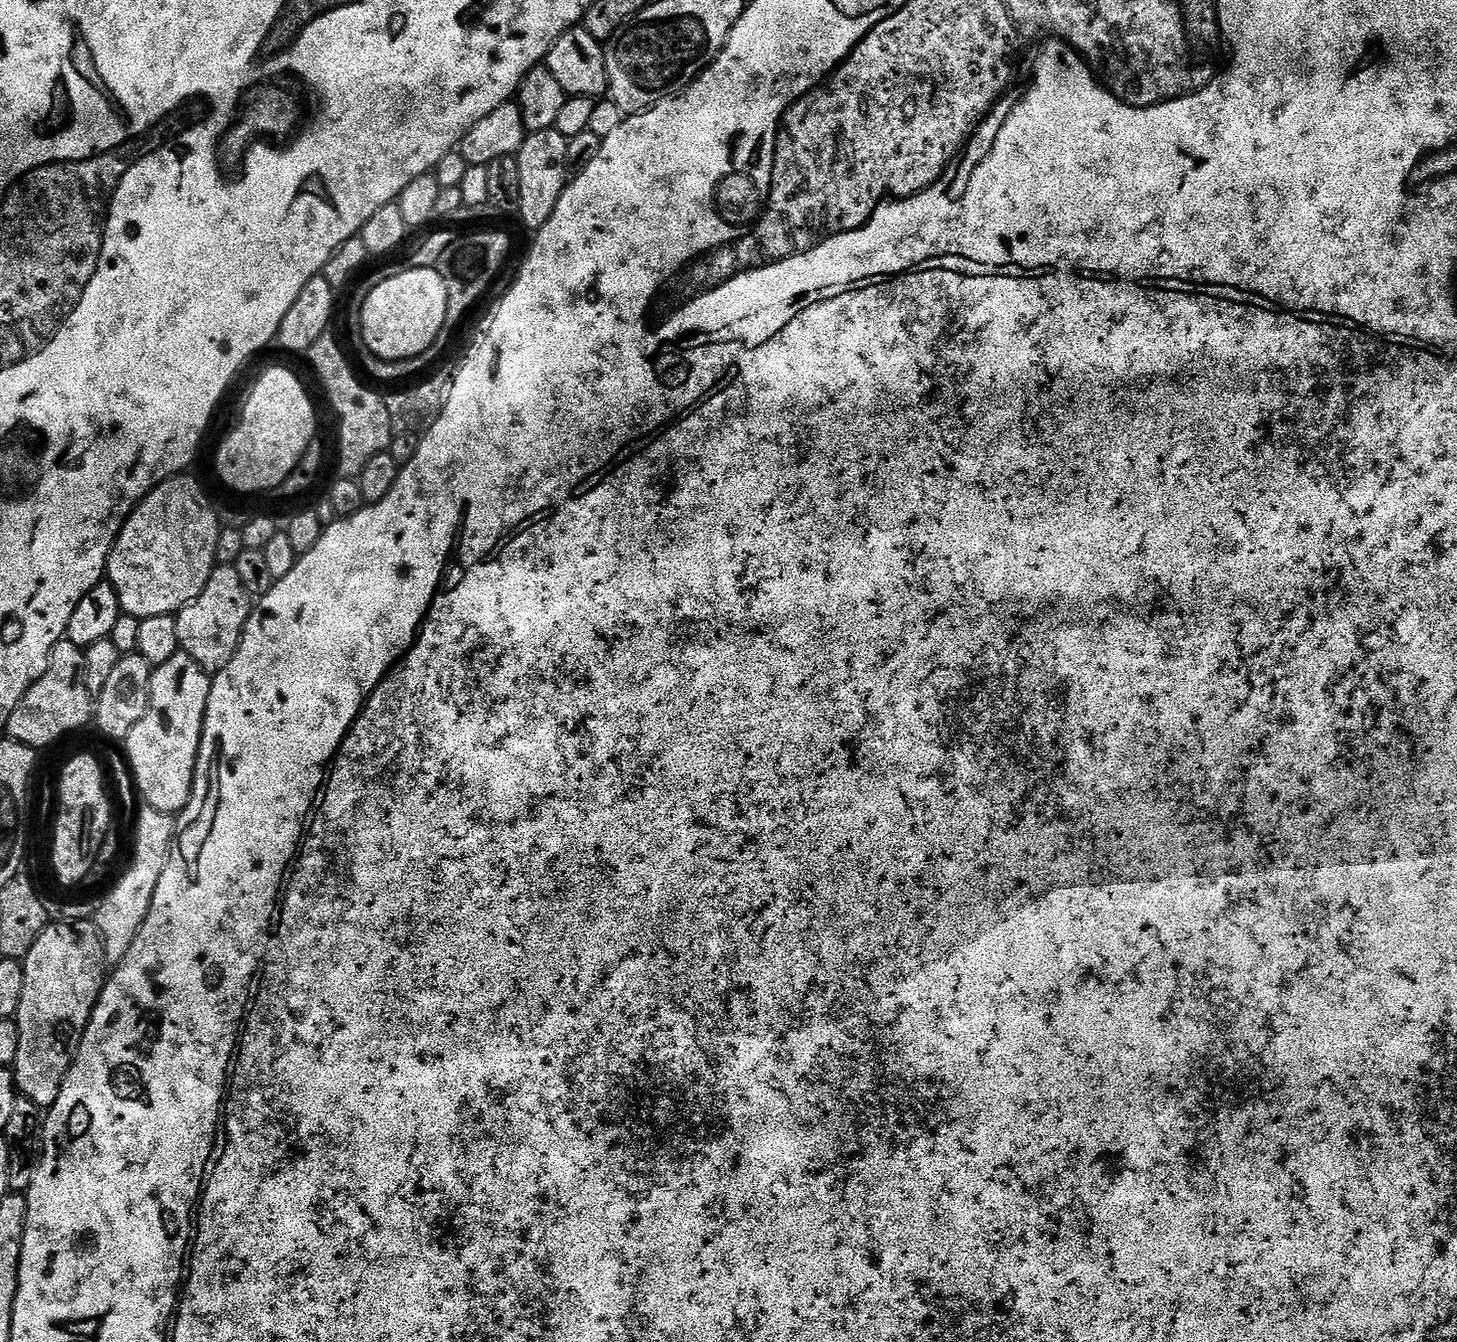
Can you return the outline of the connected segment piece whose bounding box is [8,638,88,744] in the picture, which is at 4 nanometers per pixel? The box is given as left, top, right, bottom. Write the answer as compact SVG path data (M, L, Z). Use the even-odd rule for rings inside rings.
M66 638L60 640L50 654L50 662L46 666L46 674L35 680L26 690L22 702L10 714L8 727L20 740L31 744L44 744L55 739L60 732L75 728L84 722L88 715L88 698L82 686L81 675L84 672L84 649L74 646Z

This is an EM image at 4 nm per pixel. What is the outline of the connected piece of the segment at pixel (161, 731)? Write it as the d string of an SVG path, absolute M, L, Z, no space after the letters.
M177 652L170 662L152 669L148 709L142 722L130 730L129 740L130 762L136 764L138 786L144 788L145 801L157 805L158 810L179 814L188 805L211 689L209 673L185 652Z

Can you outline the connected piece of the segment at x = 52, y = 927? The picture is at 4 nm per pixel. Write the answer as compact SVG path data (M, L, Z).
M88 920L52 922L44 929L38 942L30 946L30 954L26 954L22 963L26 983L22 989L22 1002L18 1002L14 1017L20 1035L18 1058L14 1065L16 1090L23 1099L25 1096L41 1110L47 1110L54 1106L54 1102L58 1102L58 1090L62 1090L62 1082L70 1070L72 1057L80 1049L80 1037L90 1022L100 991L106 983L104 943L100 941L100 931L96 929L95 923Z

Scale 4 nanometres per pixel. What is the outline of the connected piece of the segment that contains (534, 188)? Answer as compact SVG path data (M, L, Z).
M555 127L525 135L524 144L516 156L519 181L521 182L521 202L518 218L531 230L538 230L554 214L558 198L570 180L570 169L566 150L569 139L557 132Z

